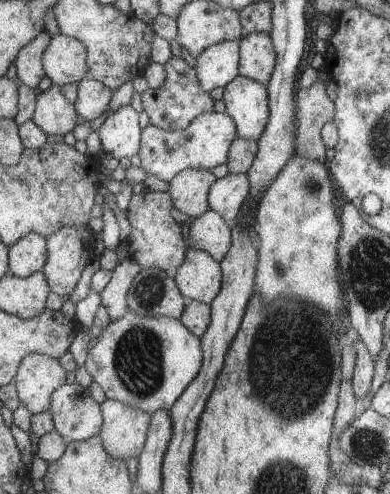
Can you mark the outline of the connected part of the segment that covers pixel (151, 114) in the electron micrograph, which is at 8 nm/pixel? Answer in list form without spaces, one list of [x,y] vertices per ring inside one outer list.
[[[172,56],[164,65],[164,69],[166,71],[164,84],[158,89],[149,88],[141,94],[143,111],[145,116],[150,119],[150,125],[164,130],[182,131],[199,115],[212,113],[214,101],[201,86],[200,80],[197,78],[196,67],[191,67],[180,57]]]

